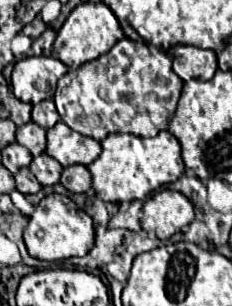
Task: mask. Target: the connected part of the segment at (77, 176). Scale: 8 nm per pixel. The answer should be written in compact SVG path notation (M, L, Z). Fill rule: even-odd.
M71 165L63 171L61 185L71 193L85 193L91 187L91 173L85 165Z

